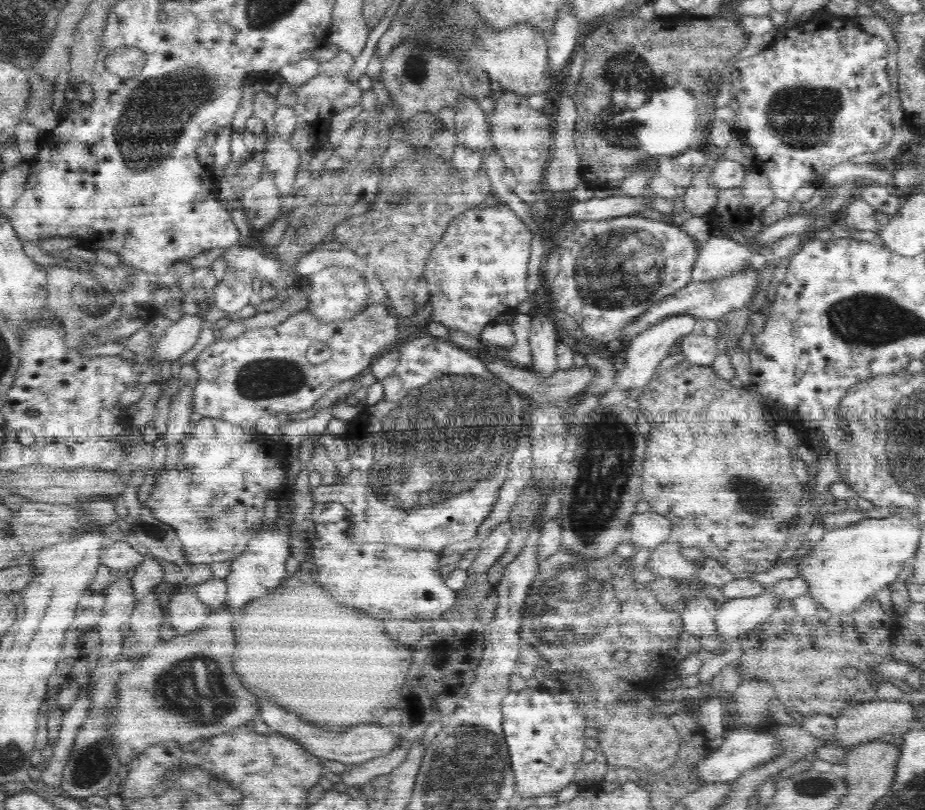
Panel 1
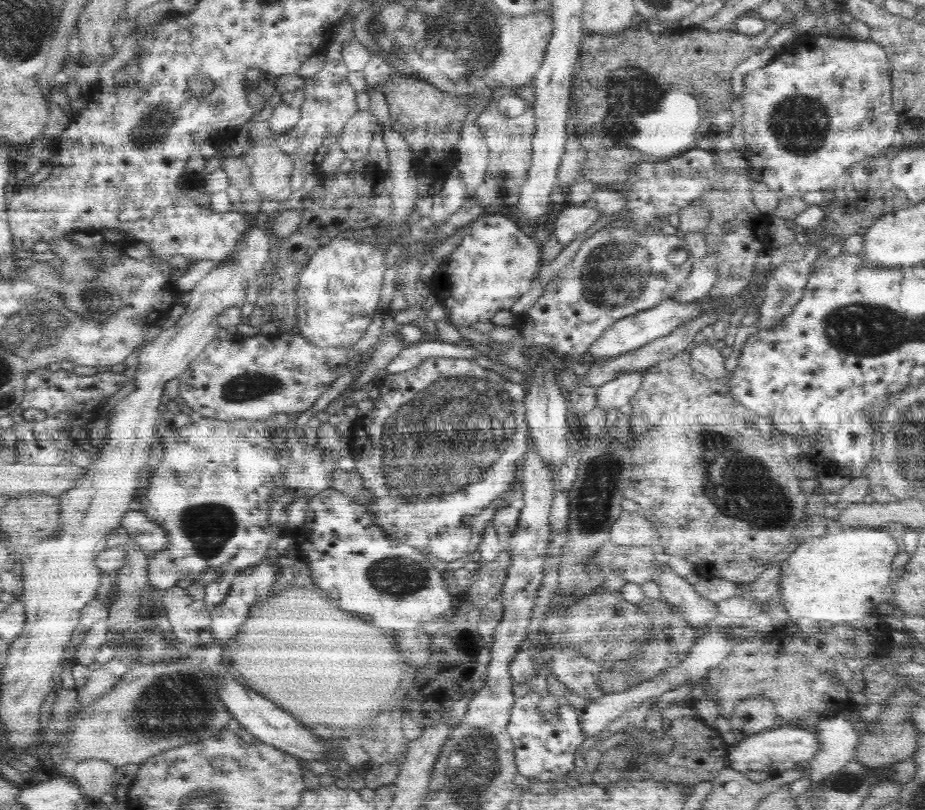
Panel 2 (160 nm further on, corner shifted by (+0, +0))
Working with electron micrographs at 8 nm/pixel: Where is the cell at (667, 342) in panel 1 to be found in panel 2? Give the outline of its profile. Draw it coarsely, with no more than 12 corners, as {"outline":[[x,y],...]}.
{"outline":[[644,370],[597,386],[596,406],[612,419],[640,388]]}

